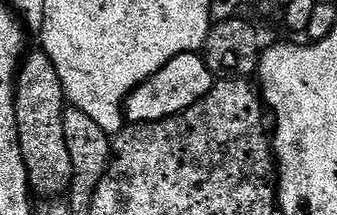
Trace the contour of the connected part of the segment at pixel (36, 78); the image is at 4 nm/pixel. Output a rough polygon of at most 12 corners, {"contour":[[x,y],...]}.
{"contour":[[51,59],[16,74],[18,147],[29,190],[72,188],[66,98]]}

